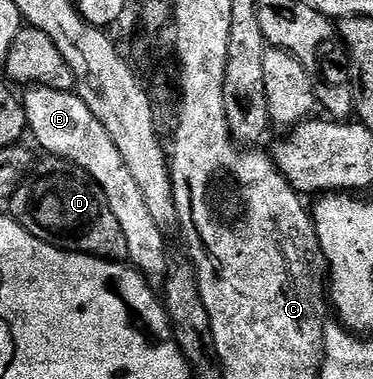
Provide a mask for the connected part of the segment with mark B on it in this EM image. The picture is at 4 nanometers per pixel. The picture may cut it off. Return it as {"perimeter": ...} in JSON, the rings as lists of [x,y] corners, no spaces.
{"perimeter":[[[34,86],[22,96],[22,107],[28,121],[28,132],[35,137],[46,154],[54,158],[65,159],[79,165],[92,177],[104,196],[107,197],[111,213],[119,221],[119,229],[123,229],[123,237],[127,237],[127,259],[146,279],[150,281],[164,280],[171,266],[171,259],[165,252],[165,235],[162,228],[155,225],[155,220],[148,212],[147,203],[135,177],[128,172],[119,149],[103,128],[99,119],[84,105],[76,92],[63,91]]]}

